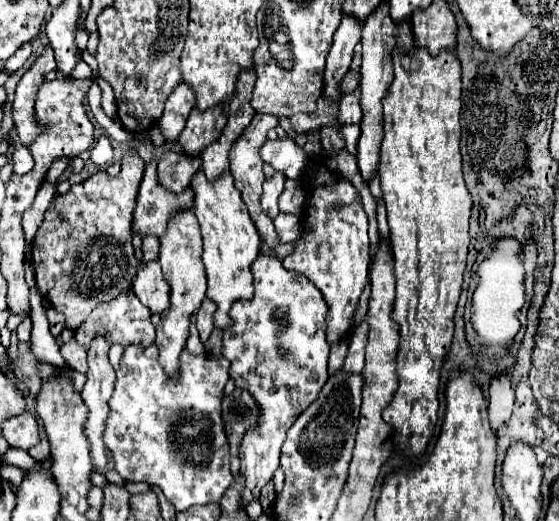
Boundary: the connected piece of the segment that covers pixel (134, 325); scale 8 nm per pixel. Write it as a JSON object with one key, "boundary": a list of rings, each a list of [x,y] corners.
{"boundary":[[[132,290],[120,292],[114,300],[98,304],[90,316],[76,328],[76,340],[88,348],[90,340],[94,336],[106,336],[110,342],[118,342],[122,346],[126,344],[140,344],[140,346],[150,346],[154,342],[154,324],[150,322],[150,310],[134,296]]]}

